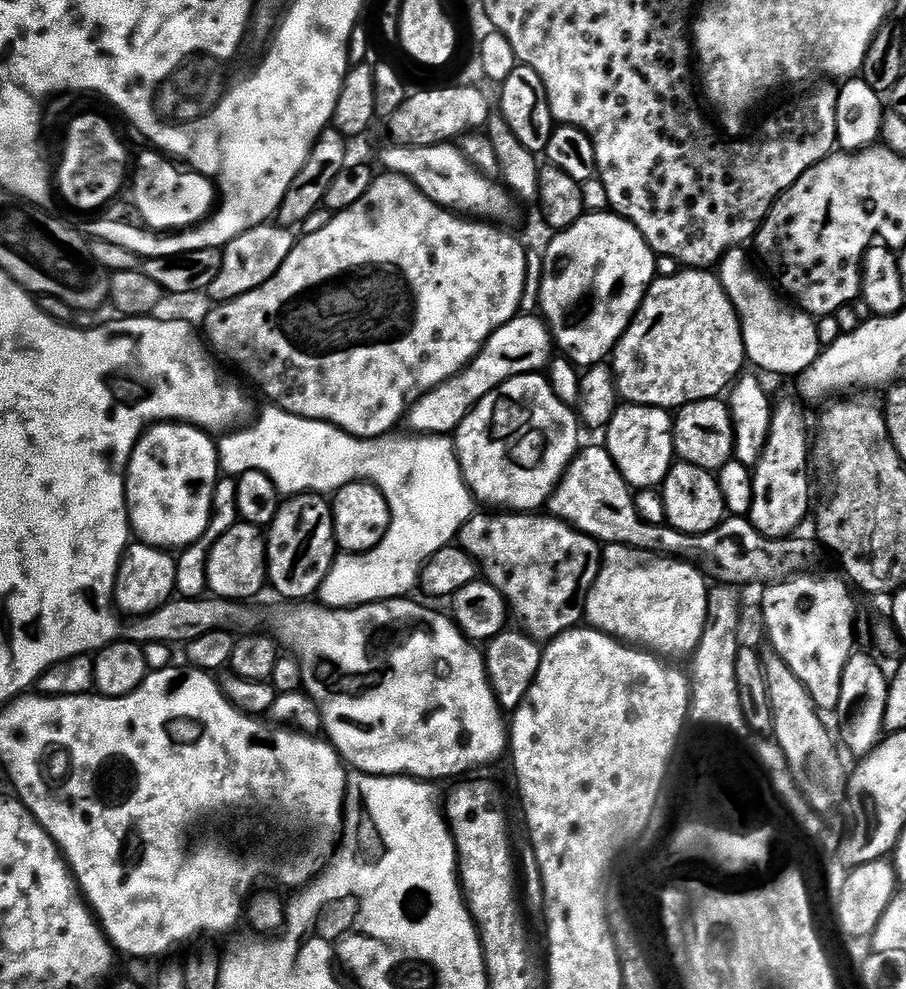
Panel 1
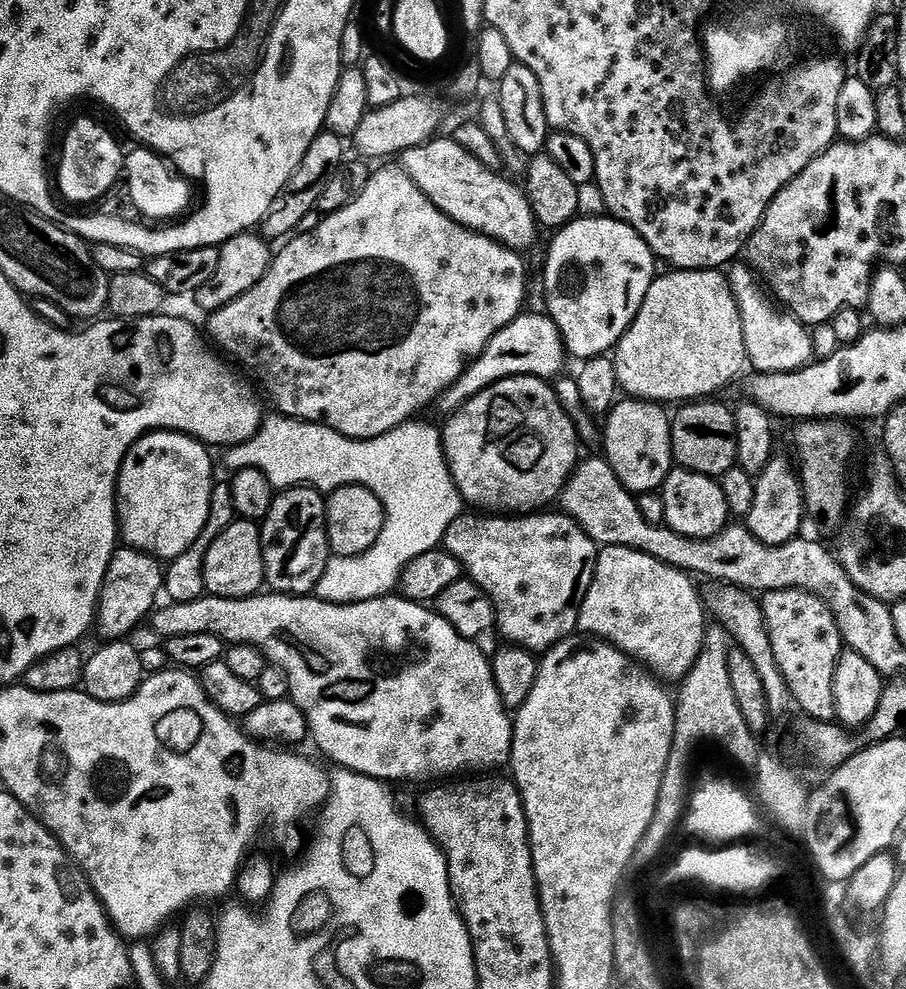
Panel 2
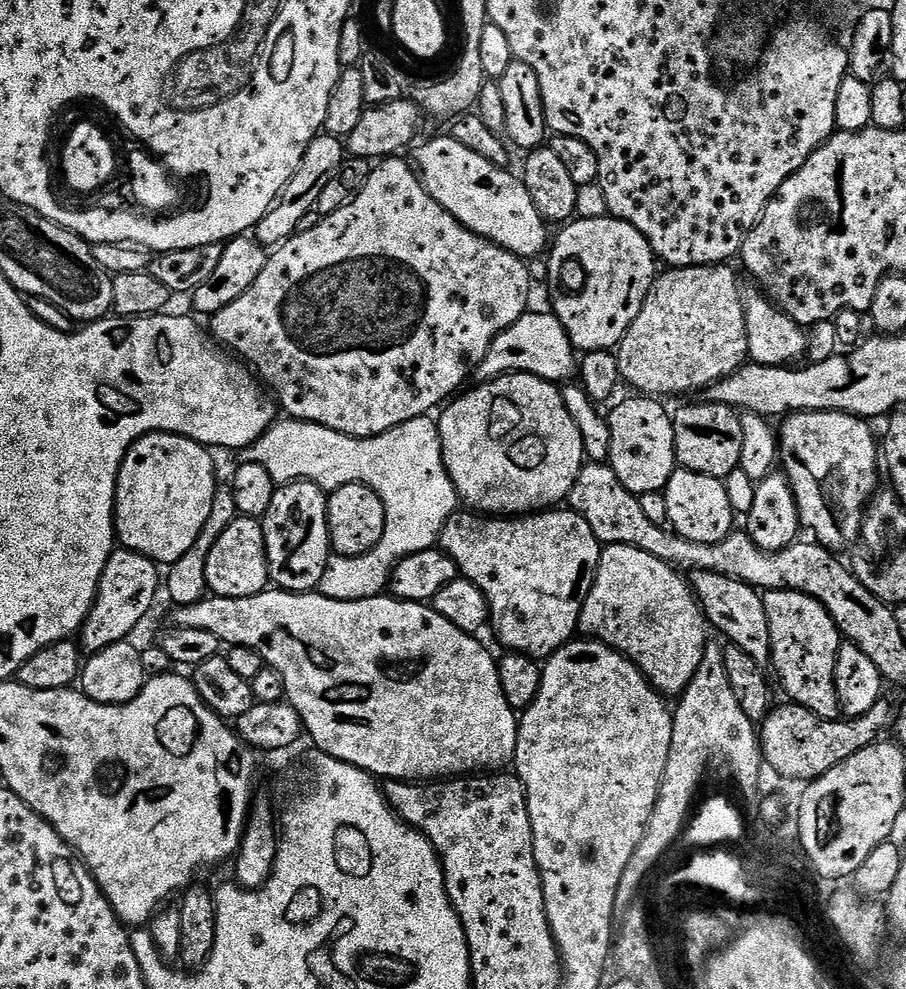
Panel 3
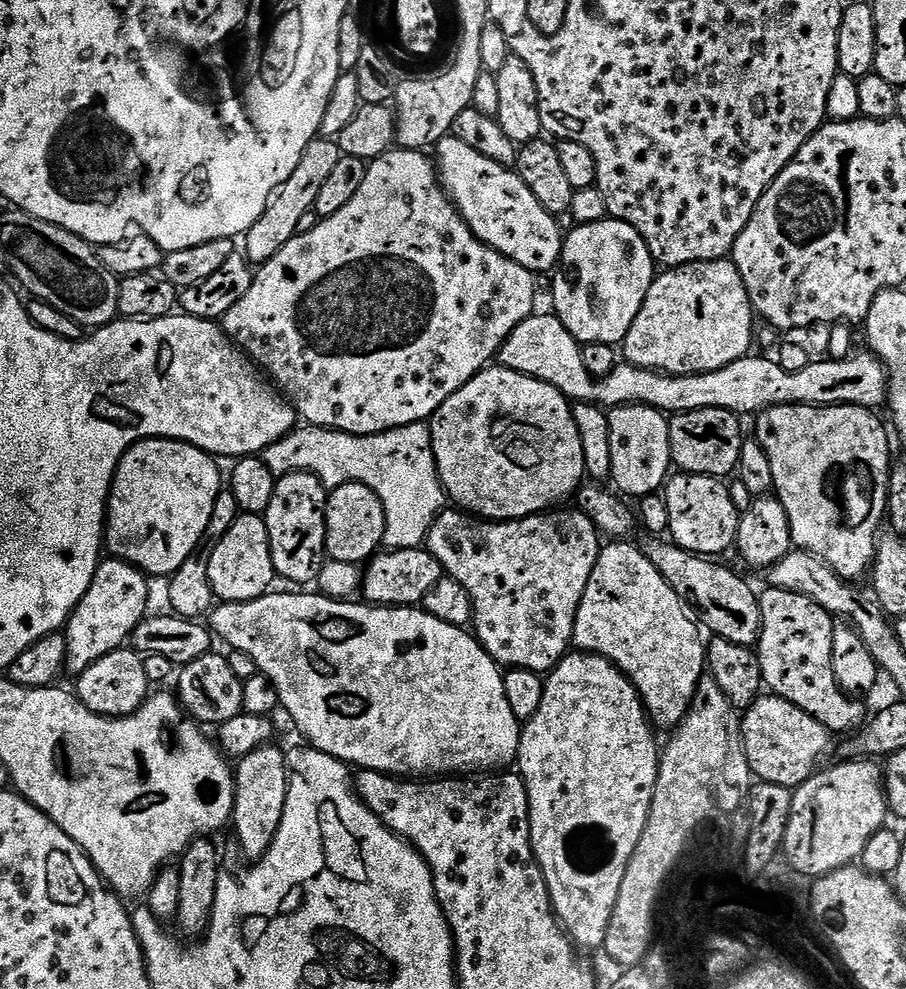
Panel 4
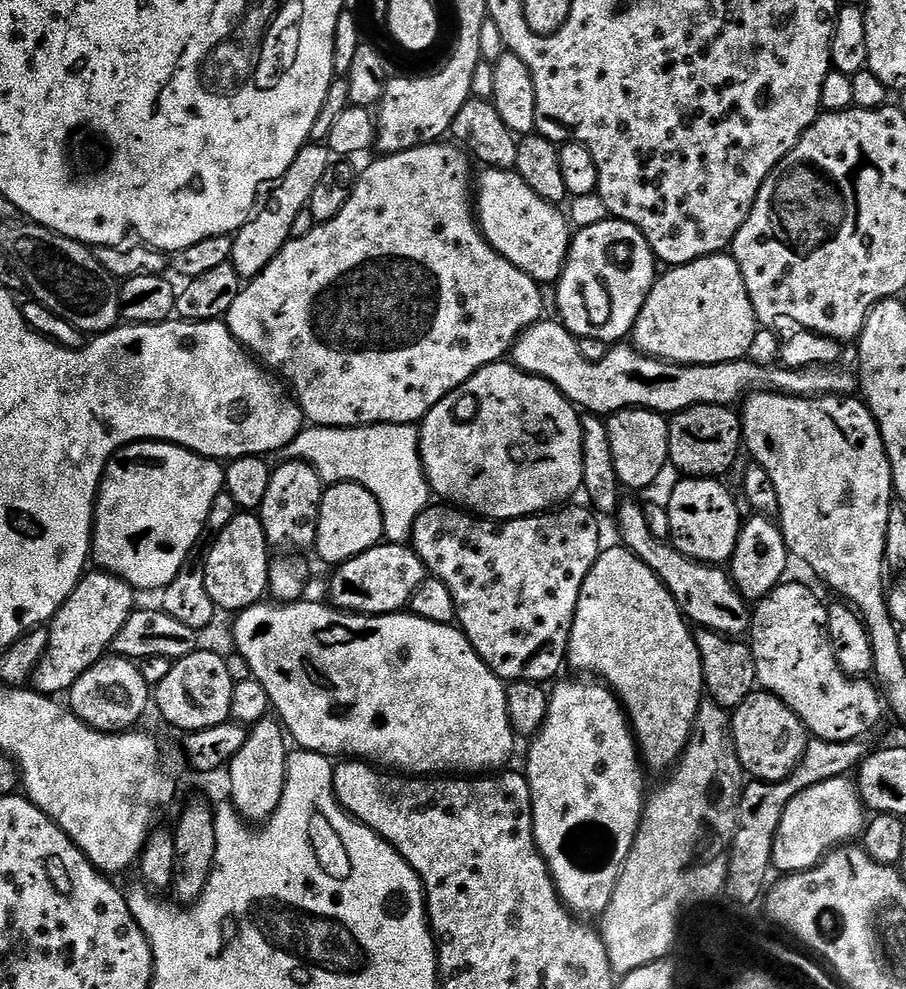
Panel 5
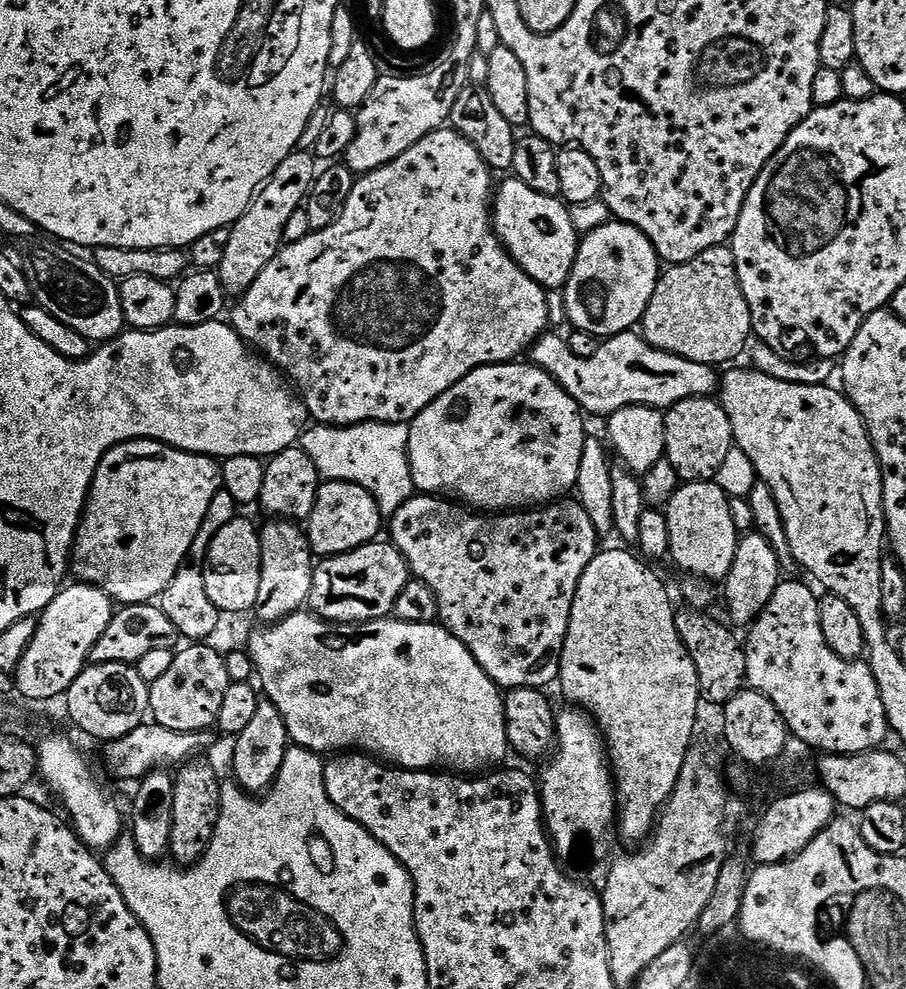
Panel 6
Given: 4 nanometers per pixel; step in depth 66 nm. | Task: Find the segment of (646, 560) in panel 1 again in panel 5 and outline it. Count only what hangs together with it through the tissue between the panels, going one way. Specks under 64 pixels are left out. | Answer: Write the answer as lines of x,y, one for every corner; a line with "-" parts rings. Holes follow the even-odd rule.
623,546
615,547
605,547
601,551
599,558
594,562
594,566
586,578
586,582
582,586
580,597
578,598
578,606
574,614
574,622
570,630
566,664
569,669
571,667
577,668
580,671
577,673
591,674
593,677
599,678
616,693
620,703
624,705
624,711
628,713
628,723
632,726
639,751
642,753
643,763
651,771
653,768
654,771
660,772
663,768
665,770
671,769
679,761
680,755
684,752
684,747
688,744
688,740
692,736
692,727
696,725
696,715
700,709
700,702
706,696
702,658
698,654
698,646
696,645
693,629
690,627
689,621
686,619
684,613
681,612
678,602
674,602
670,590
666,590
666,586
652,573
650,566
646,566
634,554
630,554
627,548

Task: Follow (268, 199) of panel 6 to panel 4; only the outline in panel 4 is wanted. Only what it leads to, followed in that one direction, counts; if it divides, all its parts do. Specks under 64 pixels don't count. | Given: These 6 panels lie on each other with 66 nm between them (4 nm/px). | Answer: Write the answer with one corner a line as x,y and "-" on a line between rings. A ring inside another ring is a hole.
317,138
310,142
310,146
306,146
302,162
298,162
298,170
294,170
294,174
290,174
290,178
286,178
286,182
276,188
262,218
258,218
258,222
254,222
254,226
250,226
250,230
242,237
242,252
249,265
265,264
274,258
274,254
278,254
278,250
282,250
282,246
286,246
286,242
292,240
302,214
315,209
318,190
322,190
322,182
326,182
326,177
333,172
334,166
338,166
341,155
339,143
332,138

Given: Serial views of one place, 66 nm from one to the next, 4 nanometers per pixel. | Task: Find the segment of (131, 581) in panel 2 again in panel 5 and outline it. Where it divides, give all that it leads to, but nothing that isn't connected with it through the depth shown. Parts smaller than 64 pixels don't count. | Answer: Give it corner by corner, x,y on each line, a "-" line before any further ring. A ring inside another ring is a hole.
89,571
78,586
56,611
56,617
48,628
48,649
30,681
31,687
44,696
59,697
59,692
71,693
74,682
86,674
95,664
105,659
118,630
126,626
126,618
137,607
137,593
124,580
109,572

